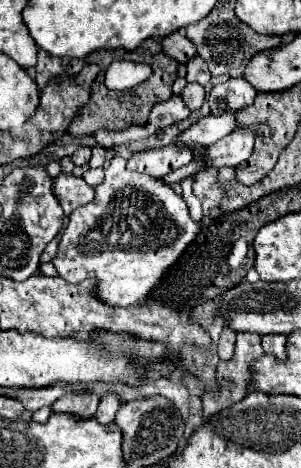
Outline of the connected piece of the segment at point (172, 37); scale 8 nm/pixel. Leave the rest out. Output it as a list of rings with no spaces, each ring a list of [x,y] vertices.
[[[178,30],[162,38],[162,50],[164,50],[170,58],[174,58],[176,62],[184,62],[184,64],[186,64],[192,56],[196,56],[194,44],[192,44],[182,32],[178,32]]]

